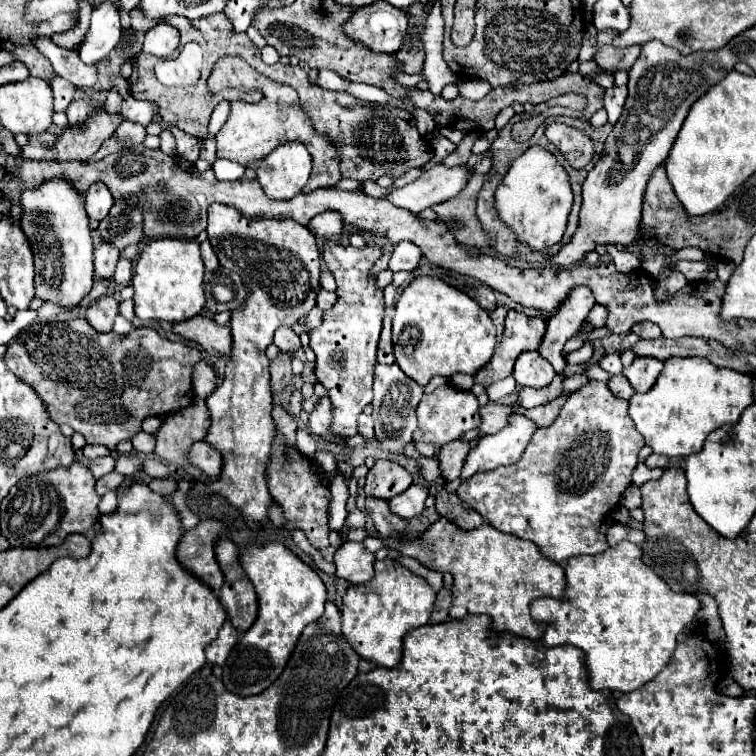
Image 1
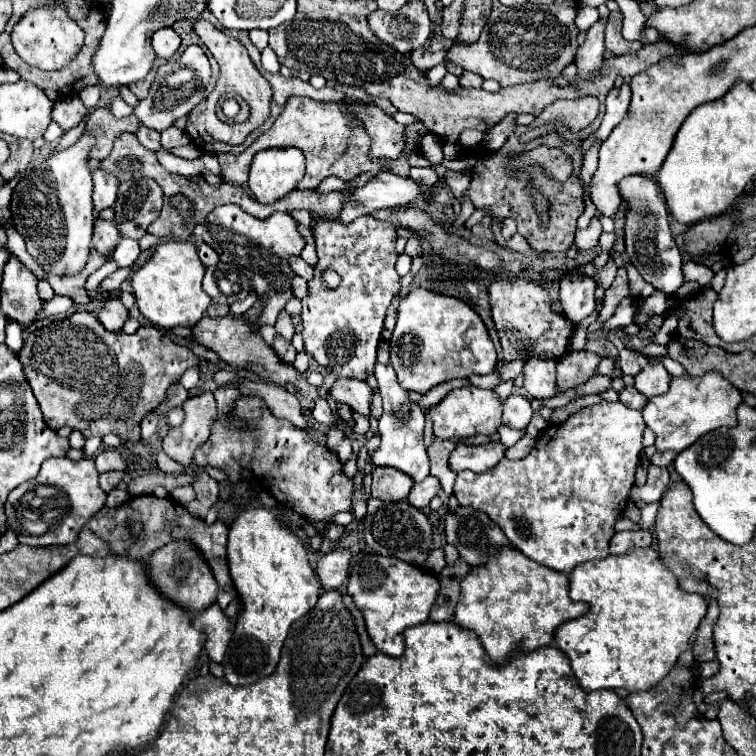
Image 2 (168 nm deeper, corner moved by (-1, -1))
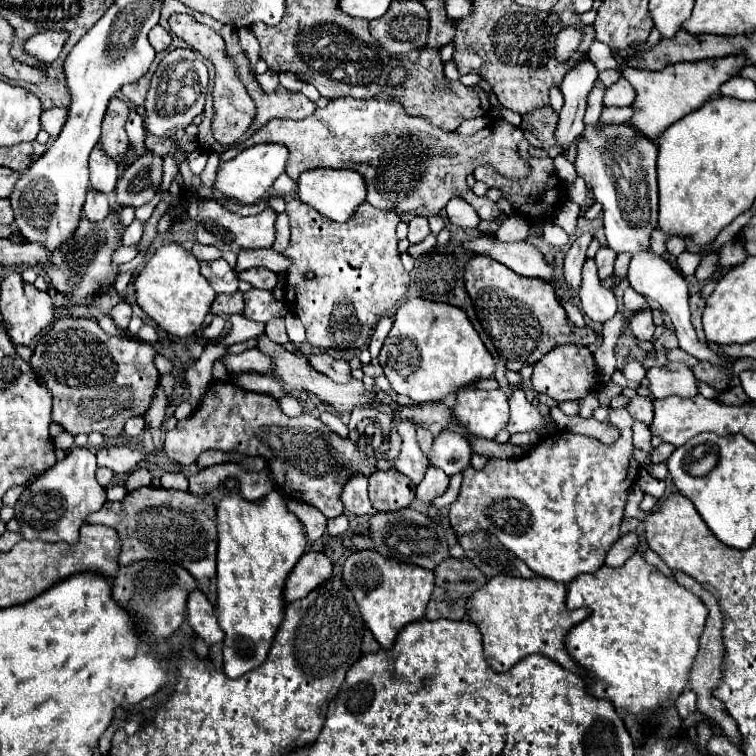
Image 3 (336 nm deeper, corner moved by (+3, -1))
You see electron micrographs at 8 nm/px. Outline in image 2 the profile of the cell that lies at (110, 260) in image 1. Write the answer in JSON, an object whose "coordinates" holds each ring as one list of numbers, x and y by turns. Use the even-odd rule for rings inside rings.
{"coordinates":[[96,215,92,241,100,253,110,253,118,245,118,227,112,221,106,221,100,215]]}

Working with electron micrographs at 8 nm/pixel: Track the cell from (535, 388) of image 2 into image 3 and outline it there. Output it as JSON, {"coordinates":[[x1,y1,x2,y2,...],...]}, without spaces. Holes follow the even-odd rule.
{"coordinates":[[560,345,546,353,536,365,532,373,532,389,540,395,548,395,554,401,576,401,584,397,590,389,596,389,596,373,594,373,594,357,588,347,580,345]]}

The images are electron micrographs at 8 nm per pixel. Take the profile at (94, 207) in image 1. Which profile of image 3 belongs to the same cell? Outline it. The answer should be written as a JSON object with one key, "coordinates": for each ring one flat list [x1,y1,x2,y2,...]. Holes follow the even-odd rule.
{"coordinates":[[98,147,90,153,90,189,112,193,118,181,118,161,102,153]]}

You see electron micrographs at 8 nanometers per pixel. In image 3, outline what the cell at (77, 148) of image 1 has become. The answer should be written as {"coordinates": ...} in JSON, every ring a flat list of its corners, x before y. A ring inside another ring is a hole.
{"coordinates":[[114,97,106,109,106,115,102,121,102,137,98,143,98,147,110,157,120,157,128,151,130,141,124,129,126,119,128,119,128,105]]}

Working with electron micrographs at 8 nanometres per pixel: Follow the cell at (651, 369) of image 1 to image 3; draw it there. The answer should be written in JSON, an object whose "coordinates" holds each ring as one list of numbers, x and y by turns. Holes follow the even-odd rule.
{"coordinates":[[684,363,650,367,646,371,646,379,648,379,648,391,652,399,664,399,670,395,692,397,698,393,696,377]]}

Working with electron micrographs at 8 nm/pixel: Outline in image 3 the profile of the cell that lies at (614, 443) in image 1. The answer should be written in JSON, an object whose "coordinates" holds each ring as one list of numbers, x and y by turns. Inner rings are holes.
{"coordinates":[[622,407,622,409,610,409,610,415,606,419,606,425,612,425,620,431,620,439,612,445,606,445,606,443,600,443,596,441,594,437,582,437,582,435,576,435,572,431,566,431,566,429,558,429,550,435,546,435,544,439,540,439,524,457,520,459,490,459,488,465,484,469,474,469,474,467,468,467,464,473,462,473,462,487,460,487,460,495,458,499,450,505,450,525,452,529,458,533,458,535,464,535,464,533,472,533,474,529,486,529,490,533,494,533,500,543,510,549,516,557,520,557,534,573,542,575,542,577,548,577,548,579,554,579,554,581,560,581,560,583,570,583,576,575,580,573,594,573,596,569,600,569,604,565,604,557,610,549,610,545,618,539,620,535,620,521,622,521,622,509,624,509,624,503,626,503,626,497,628,497,628,489,632,487,636,475,638,475,638,461,632,457,632,415]]}

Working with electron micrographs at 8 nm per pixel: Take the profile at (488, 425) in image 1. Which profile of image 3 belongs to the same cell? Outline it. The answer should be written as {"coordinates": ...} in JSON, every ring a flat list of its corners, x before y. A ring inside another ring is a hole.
{"coordinates":[[520,387,514,389,510,395,510,421,506,429,510,433,520,433,520,431,540,429,544,423,546,421,542,419,538,409,532,403,528,403,524,391]]}

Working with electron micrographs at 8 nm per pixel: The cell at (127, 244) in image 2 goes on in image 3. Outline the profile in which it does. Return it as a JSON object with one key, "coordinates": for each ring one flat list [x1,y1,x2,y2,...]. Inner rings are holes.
{"coordinates":[[134,219,134,221,128,225,128,229,126,229,124,237,122,237,122,245,124,245,124,247,132,247,132,245,136,245,140,239,142,239,142,223]]}

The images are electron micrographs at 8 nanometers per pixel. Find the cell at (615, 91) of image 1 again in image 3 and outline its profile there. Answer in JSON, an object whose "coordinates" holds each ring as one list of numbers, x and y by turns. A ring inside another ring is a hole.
{"coordinates":[[620,77,618,83,606,89,604,107,630,107,634,101,634,95,636,91,632,89,632,85,624,77]]}

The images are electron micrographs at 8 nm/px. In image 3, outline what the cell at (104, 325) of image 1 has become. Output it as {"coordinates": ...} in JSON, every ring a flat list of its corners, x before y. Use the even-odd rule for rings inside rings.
{"coordinates":[[120,301,118,305,112,307,110,317,112,317,112,321,114,321,120,329,126,329,126,327,128,327,128,321,130,321,130,317,132,317,132,307,130,307,126,301]]}

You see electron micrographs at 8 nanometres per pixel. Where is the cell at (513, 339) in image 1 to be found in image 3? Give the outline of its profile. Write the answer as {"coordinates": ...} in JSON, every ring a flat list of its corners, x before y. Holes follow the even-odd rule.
{"coordinates":[[474,255,468,261,464,279,478,321,490,335,504,365,512,371,520,371,522,365,534,365,548,351,556,349,556,345,590,345,596,341,596,335,590,327,580,329,568,321,568,315,554,293,554,287,544,279,518,275,486,255]]}

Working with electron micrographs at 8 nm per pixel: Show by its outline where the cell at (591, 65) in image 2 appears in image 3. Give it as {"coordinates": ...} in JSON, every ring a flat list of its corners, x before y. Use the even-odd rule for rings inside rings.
{"coordinates":[[584,57,568,77,564,77,560,89,564,95,564,107,560,111,558,121,558,143,562,149,568,149,570,143,584,131,584,111,586,111,586,99,598,79,598,69,590,61,590,57]]}

